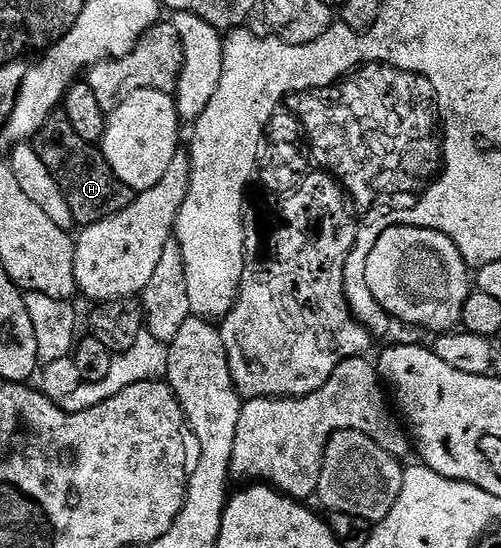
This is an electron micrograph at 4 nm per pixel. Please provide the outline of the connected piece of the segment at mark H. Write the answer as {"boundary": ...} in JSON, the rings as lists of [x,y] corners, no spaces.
{"boundary":[[[64,113],[51,114],[40,132],[34,135],[32,145],[40,160],[44,160],[48,172],[52,172],[56,184],[60,184],[60,192],[64,192],[64,200],[68,202],[68,208],[72,208],[72,216],[79,227],[96,224],[134,202],[135,191],[116,177],[97,145],[86,143],[76,134]]]}

